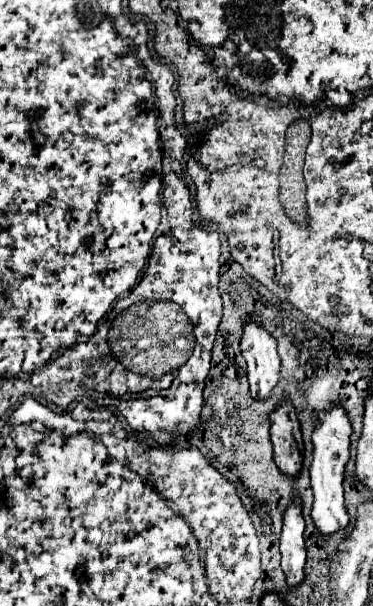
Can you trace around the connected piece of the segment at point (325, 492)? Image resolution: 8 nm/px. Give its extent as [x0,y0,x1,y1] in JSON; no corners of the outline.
[311,405,353,537]

